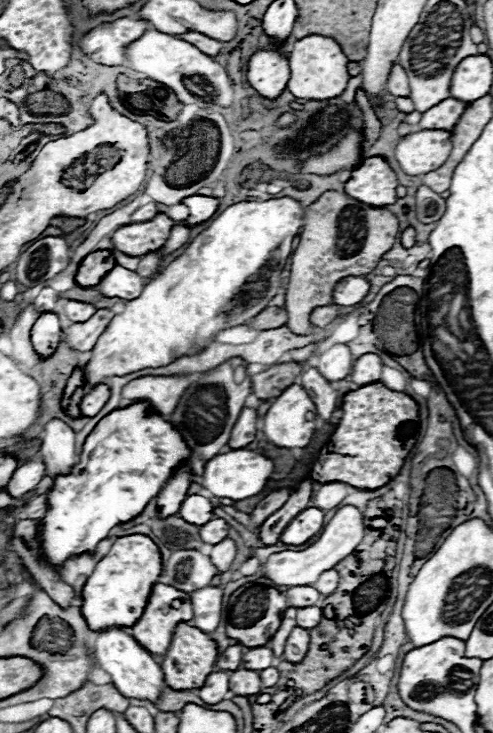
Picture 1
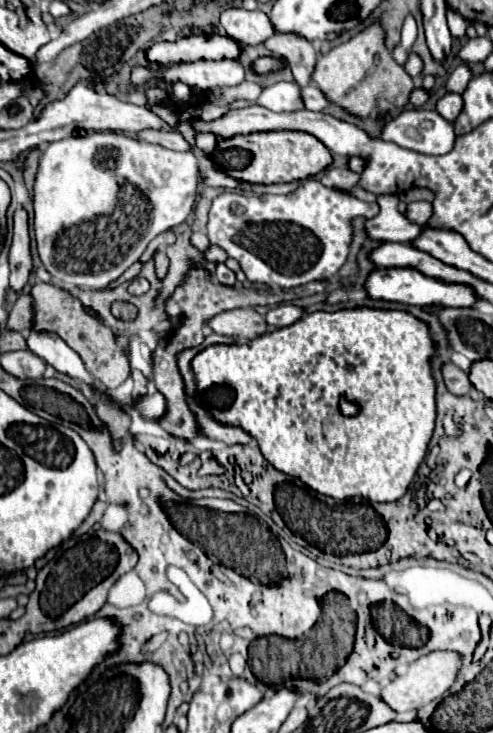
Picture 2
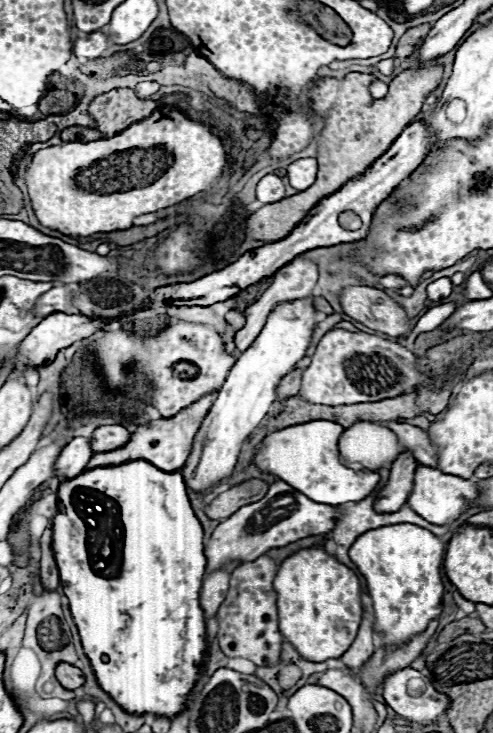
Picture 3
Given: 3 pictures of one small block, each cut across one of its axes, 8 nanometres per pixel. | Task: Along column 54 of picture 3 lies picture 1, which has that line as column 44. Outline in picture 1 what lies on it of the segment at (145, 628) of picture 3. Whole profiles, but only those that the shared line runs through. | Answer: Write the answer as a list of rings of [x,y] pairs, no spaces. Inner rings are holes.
[[[138,402],[104,416],[86,438],[84,448],[80,452],[80,462],[76,464],[76,468],[72,468],[68,474],[58,474],[54,478],[54,486],[48,490],[50,506],[44,518],[38,520],[40,550],[50,566],[58,568],[70,556],[94,552],[98,542],[104,540],[114,526],[136,518],[146,508],[146,504],[154,496],[158,496],[158,492],[164,488],[172,472],[188,462],[190,450],[186,442],[182,440],[180,432],[172,424],[164,422],[162,416],[148,414],[146,410],[148,410],[148,404]]]

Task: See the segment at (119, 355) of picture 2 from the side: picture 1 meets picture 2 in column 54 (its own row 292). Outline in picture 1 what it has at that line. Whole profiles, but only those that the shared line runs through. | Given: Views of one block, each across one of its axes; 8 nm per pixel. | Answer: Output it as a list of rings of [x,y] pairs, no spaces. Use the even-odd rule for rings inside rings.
[[[328,190],[316,202],[304,208],[304,228],[300,232],[300,244],[292,254],[292,270],[290,270],[290,284],[286,290],[286,312],[288,322],[286,326],[298,334],[312,334],[316,326],[310,324],[310,314],[318,306],[328,306],[334,302],[334,286],[338,280],[346,276],[366,276],[370,274],[380,258],[394,246],[398,236],[398,218],[388,212],[386,208],[370,208],[358,200],[352,200],[344,192]]]

